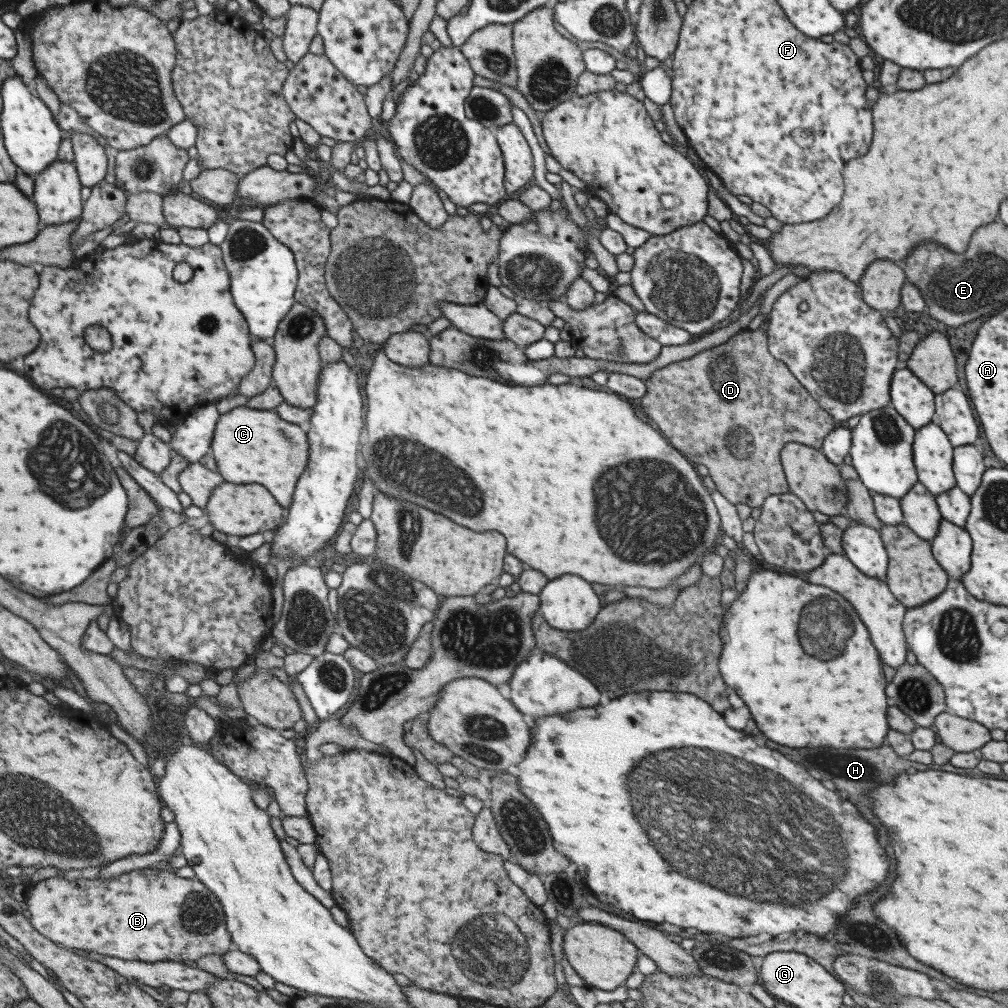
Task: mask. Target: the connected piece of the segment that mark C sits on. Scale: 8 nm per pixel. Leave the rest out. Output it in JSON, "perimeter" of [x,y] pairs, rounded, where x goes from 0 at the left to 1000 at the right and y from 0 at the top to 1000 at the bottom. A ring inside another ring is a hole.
{"perimeter":[[[235,403],[217,412],[208,446],[214,467],[223,478],[231,480],[259,480],[283,506],[289,498],[293,479],[306,457],[304,431],[294,422],[279,417],[272,407],[253,407]]]}

